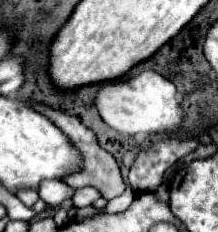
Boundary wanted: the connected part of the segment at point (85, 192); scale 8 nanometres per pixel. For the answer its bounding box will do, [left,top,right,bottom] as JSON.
[73,187,101,207]

